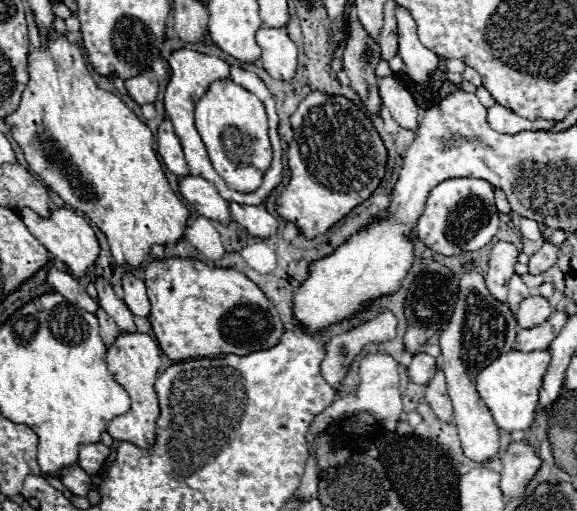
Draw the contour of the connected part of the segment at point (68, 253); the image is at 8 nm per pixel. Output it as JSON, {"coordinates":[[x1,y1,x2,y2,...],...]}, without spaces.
{"coordinates":[[22,208,20,218,22,218,22,222,26,224,26,228,30,230,30,234,32,234,56,260,62,260,62,262,68,266,68,270,70,270,70,274,72,274,74,278,82,278,82,276,88,272,88,268,96,262,96,258,98,258,98,254,100,254,100,242,98,242,96,234,94,234,92,226,90,226,80,214,76,214,74,210,70,210,70,208,54,208,52,214,50,214,50,218,42,220,36,212,30,212,30,208]]}

